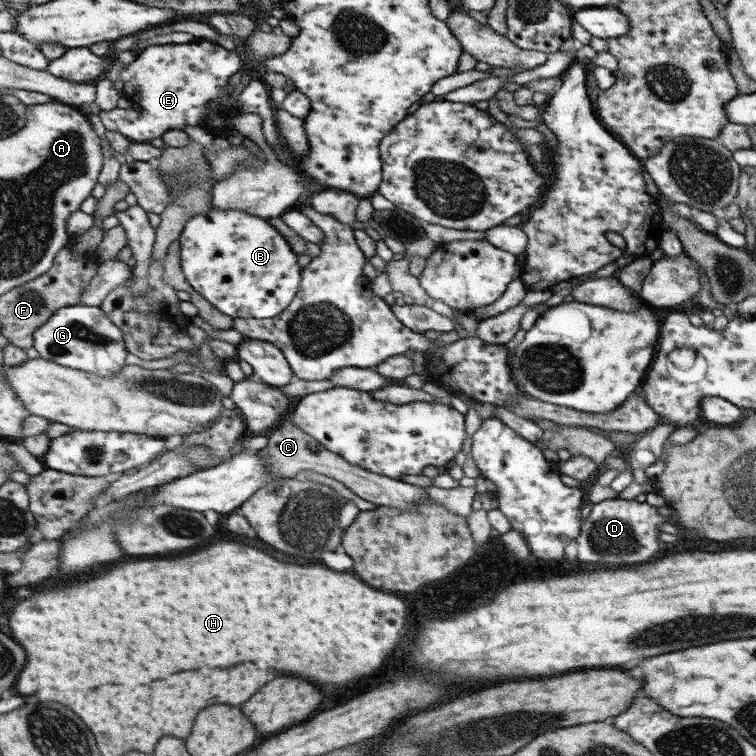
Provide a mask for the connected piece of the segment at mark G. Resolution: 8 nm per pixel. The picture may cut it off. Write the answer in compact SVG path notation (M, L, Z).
M66 305L32 332L32 346L45 360L61 366L111 378L124 364L127 354L120 329L99 307Z

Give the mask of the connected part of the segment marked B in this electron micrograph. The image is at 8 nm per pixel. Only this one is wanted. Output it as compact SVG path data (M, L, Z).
M209 210L193 215L183 225L179 242L179 266L187 284L211 306L231 319L271 319L285 310L297 294L300 268L287 241L266 221L238 210Z

